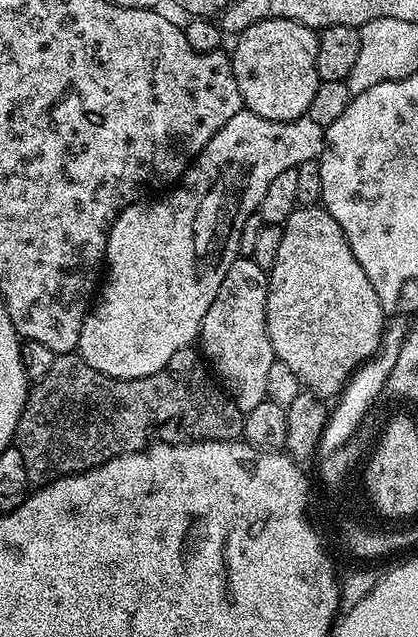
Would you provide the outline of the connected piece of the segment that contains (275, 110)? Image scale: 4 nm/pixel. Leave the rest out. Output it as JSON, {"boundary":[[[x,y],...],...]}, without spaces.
{"boundary":[[[260,21],[237,36],[230,64],[245,110],[268,121],[303,118],[316,97],[320,82],[316,73],[318,31],[297,21]]]}

